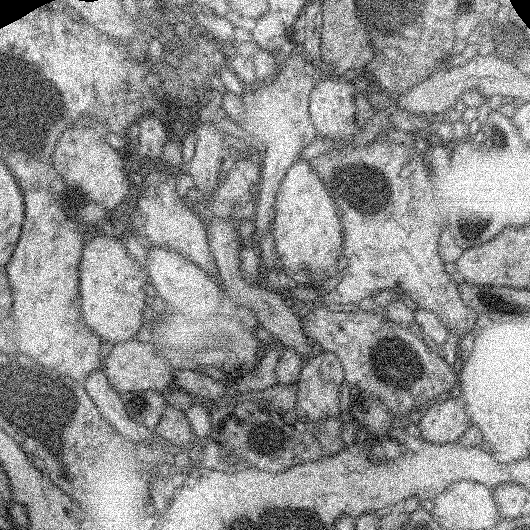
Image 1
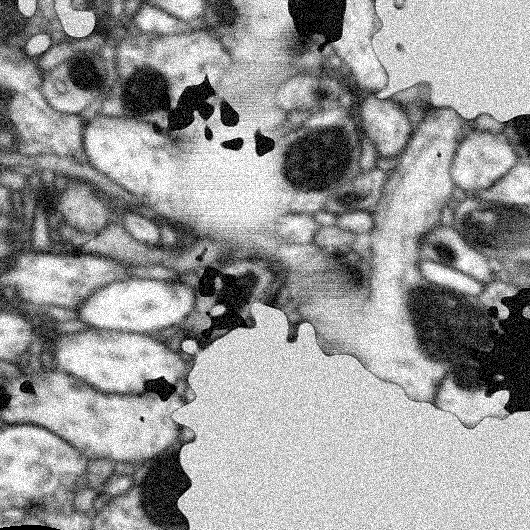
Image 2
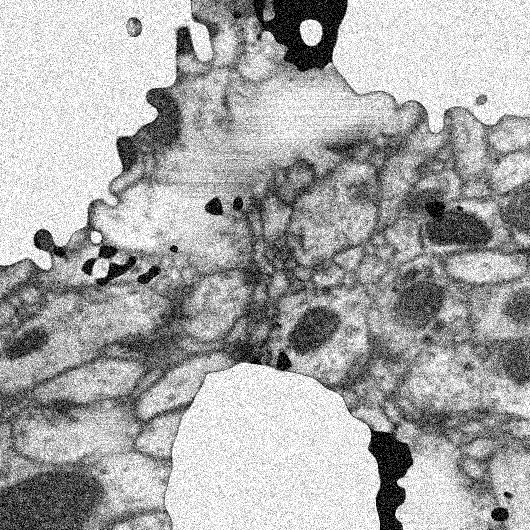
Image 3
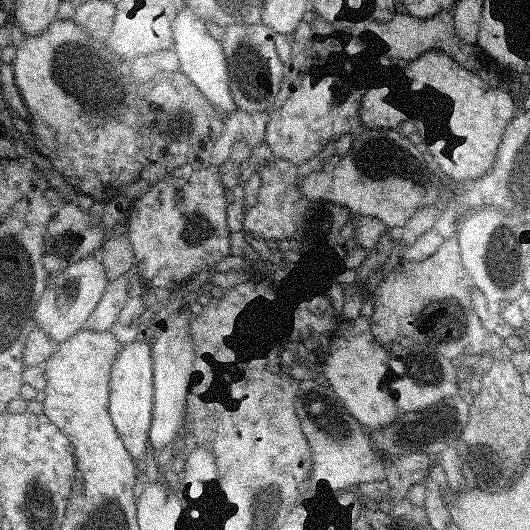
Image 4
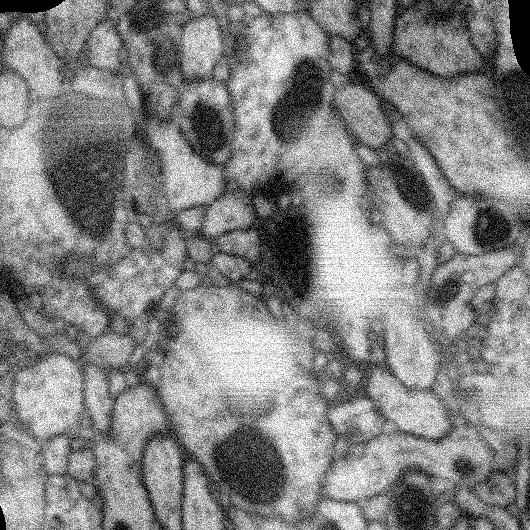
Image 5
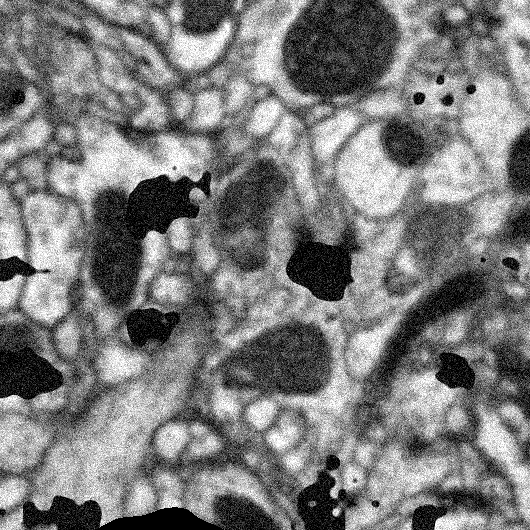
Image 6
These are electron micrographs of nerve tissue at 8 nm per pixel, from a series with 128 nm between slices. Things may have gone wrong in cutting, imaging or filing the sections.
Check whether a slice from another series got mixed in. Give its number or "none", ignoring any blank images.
6

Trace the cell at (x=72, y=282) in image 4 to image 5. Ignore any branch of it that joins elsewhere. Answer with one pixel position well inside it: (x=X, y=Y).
(x=49, y=395)

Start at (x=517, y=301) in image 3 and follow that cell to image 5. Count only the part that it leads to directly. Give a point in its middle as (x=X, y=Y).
(x=103, y=44)

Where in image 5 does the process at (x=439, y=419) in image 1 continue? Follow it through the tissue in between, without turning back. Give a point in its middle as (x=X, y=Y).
(x=362, y=113)

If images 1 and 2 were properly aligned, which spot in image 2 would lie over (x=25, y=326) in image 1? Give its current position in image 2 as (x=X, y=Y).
(x=127, y=457)

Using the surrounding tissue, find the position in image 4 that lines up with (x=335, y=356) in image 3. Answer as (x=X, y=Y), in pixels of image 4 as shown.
(x=160, y=224)

